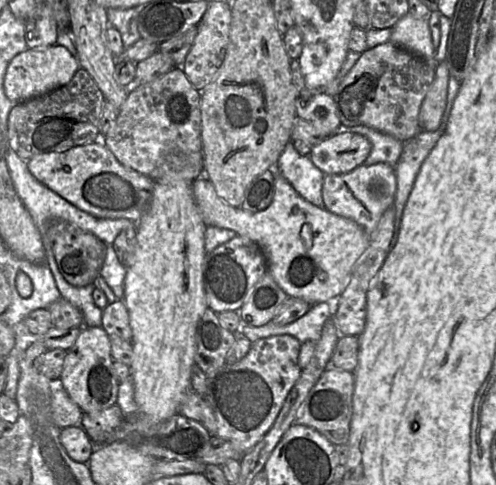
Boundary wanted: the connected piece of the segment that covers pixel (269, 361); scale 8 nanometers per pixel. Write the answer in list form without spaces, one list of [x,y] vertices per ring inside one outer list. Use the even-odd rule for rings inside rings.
[[[280,334],[252,342],[248,353],[240,361],[225,364],[212,373],[206,374],[204,399],[214,410],[217,420],[216,431],[212,435],[224,438],[234,444],[243,454],[249,452],[268,432],[275,422],[284,401],[301,375],[298,364],[300,341],[292,335]]]

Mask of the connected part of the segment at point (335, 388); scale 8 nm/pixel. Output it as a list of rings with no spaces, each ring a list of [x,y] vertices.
[[[326,369],[300,406],[294,424],[314,428],[334,445],[348,443],[354,410],[354,391],[354,372]]]

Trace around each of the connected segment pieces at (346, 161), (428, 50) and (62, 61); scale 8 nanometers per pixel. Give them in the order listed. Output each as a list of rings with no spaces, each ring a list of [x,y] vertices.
[[[338,130],[320,143],[312,146],[308,157],[324,174],[344,174],[363,164],[370,151],[371,143],[365,136]]]
[[[407,13],[391,27],[389,41],[427,62],[435,62],[435,49],[431,40],[429,19],[416,18]]]
[[[59,44],[34,49],[27,48],[17,54],[7,67],[4,77],[5,94],[14,104],[46,94],[67,84],[79,67],[77,57]]]

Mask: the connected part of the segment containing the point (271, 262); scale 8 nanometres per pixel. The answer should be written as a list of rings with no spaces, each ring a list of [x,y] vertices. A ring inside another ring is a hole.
[[[271,168],[275,176],[275,193],[268,208],[257,213],[233,207],[225,203],[216,193],[209,179],[197,178],[192,184],[193,196],[207,226],[216,226],[234,230],[237,235],[246,236],[262,248],[267,259],[267,270],[282,290],[291,297],[301,298],[311,305],[319,302],[336,302],[347,285],[357,260],[369,245],[369,236],[355,221],[318,207],[304,199],[292,185],[278,172]]]

